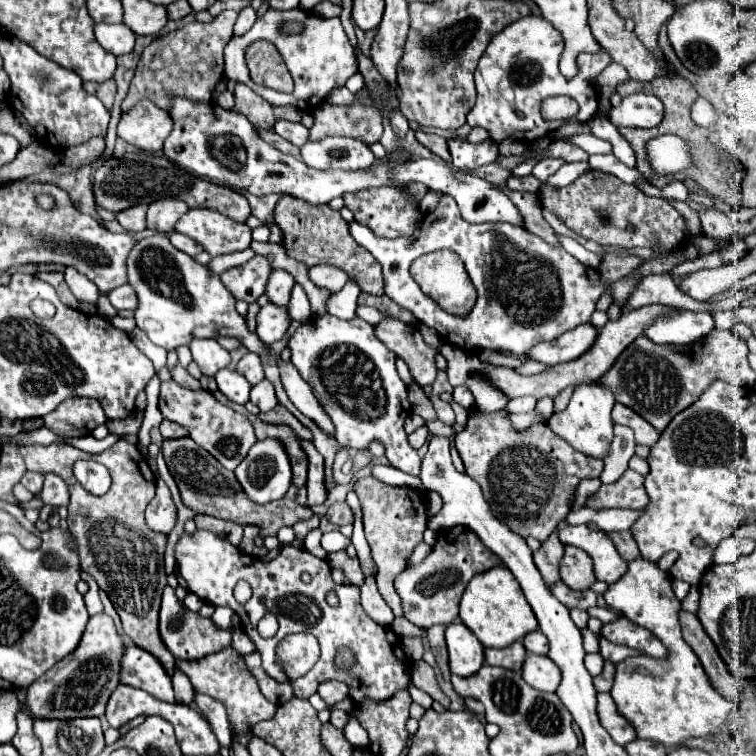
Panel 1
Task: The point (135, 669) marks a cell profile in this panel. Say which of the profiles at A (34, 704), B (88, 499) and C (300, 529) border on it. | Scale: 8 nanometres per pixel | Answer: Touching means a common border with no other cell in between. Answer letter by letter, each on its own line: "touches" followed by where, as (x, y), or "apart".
A: touches (120, 664)
B: touches (155, 658)
C: apart

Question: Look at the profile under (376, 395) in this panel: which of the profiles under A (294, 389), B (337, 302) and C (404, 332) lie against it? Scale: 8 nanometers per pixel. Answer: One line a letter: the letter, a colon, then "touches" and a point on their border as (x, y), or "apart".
A: touches (315, 396)
B: touches (340, 318)
C: touches (383, 343)

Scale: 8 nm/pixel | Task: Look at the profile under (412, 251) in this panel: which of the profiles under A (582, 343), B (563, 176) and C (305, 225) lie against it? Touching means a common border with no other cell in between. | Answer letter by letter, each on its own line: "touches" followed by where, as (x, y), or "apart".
A: touches (547, 340)
B: apart
C: touches (371, 256)

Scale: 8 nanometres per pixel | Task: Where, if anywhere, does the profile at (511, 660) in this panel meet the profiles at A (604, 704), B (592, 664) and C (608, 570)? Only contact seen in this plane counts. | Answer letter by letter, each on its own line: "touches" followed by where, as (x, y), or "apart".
A: apart
B: apart
C: apart

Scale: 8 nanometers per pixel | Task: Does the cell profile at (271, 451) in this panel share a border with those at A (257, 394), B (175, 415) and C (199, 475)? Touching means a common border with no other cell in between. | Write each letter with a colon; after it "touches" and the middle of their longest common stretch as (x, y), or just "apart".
A: apart
B: touches (246, 454)
C: touches (250, 498)

